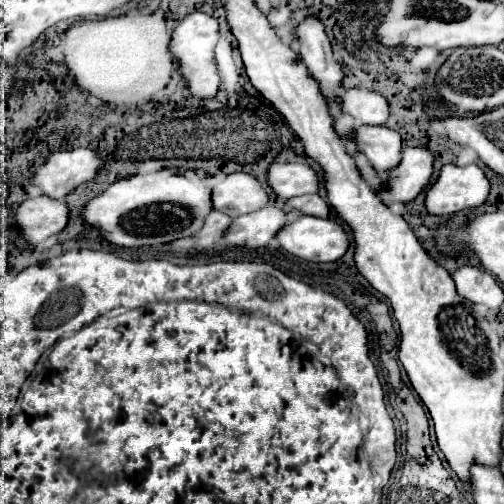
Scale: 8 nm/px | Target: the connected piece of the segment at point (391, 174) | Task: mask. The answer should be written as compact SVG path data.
M406 148L400 164L384 172L384 188L376 194L386 206L392 202L410 202L430 184L432 164L434 156L426 148Z

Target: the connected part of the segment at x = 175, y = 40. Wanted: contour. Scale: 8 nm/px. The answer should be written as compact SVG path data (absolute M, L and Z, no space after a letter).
M192 12L188 14L172 32L168 52L178 62L178 72L190 90L192 98L198 100L210 100L216 96L220 86L218 76L218 64L216 64L216 44L218 44L218 22L216 18L204 14L204 12Z

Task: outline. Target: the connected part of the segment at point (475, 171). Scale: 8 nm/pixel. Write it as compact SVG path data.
M442 166L438 178L424 192L424 206L430 216L448 216L464 208L476 208L488 198L490 184L476 166Z

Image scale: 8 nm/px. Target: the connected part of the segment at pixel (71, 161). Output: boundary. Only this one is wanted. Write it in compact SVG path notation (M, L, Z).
M76 148L70 152L54 152L40 164L32 176L32 188L42 196L64 200L78 184L92 180L102 166L98 152Z

